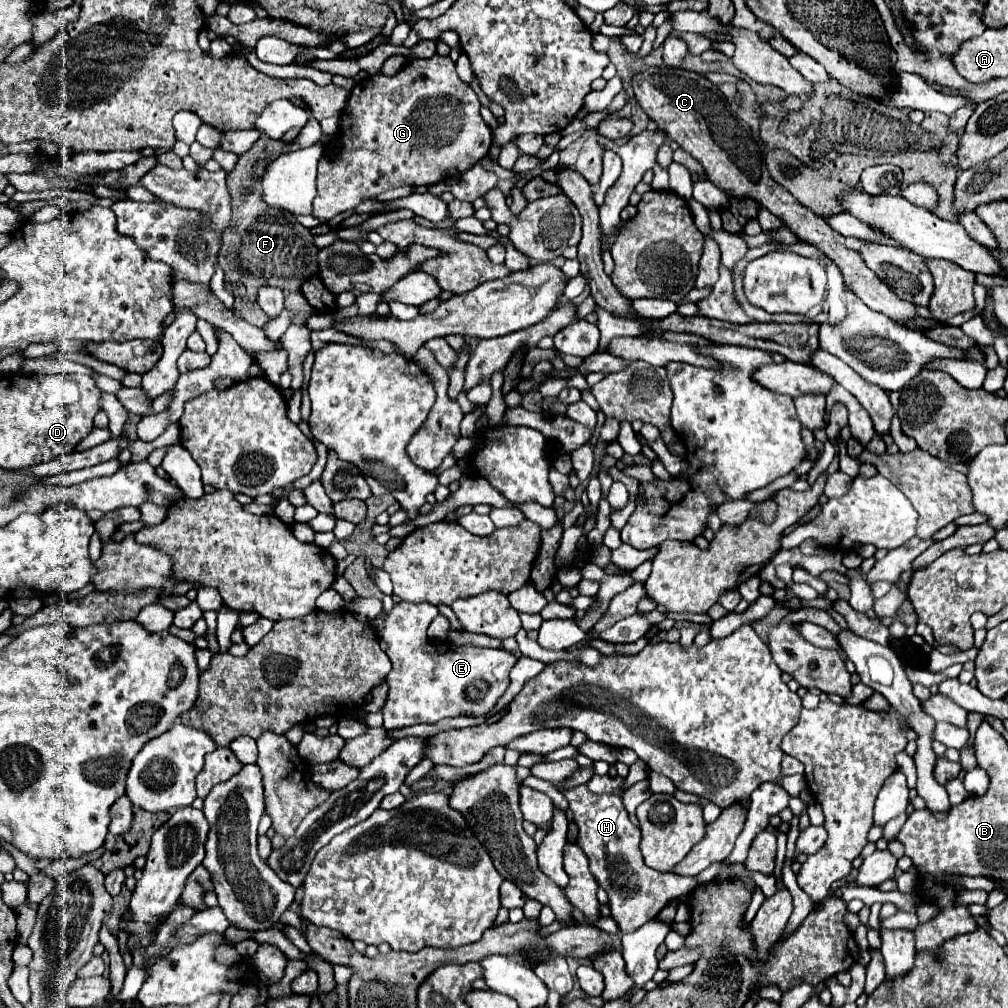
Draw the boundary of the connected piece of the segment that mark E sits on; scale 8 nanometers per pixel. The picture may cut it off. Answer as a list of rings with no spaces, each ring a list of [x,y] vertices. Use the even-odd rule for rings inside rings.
[[[400,602],[386,616],[380,638],[388,644],[388,658],[392,670],[386,676],[390,686],[386,706],[382,708],[384,728],[404,728],[414,724],[436,724],[450,716],[482,716],[494,708],[498,698],[510,684],[510,670],[516,664],[516,656],[504,650],[458,646],[454,642],[432,644],[426,638],[432,616],[438,616],[438,608],[432,604],[406,604]]]

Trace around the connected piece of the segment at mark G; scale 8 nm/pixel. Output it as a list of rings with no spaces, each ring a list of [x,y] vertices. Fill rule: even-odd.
[[[448,56],[414,58],[400,68],[396,76],[374,74],[360,80],[350,92],[346,110],[340,116],[340,152],[336,158],[320,158],[318,194],[312,202],[312,216],[322,224],[334,216],[356,208],[360,202],[400,186],[432,186],[444,178],[460,176],[484,156],[492,146],[492,130],[480,116],[480,100],[466,86]]]

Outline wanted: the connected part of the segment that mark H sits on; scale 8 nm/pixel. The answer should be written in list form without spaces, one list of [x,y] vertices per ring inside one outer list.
[[[586,786],[562,792],[574,812],[574,822],[580,828],[578,846],[590,862],[590,872],[608,894],[610,916],[616,920],[620,932],[634,932],[642,924],[654,920],[658,912],[678,896],[686,896],[698,884],[696,878],[662,874],[648,868],[640,854],[640,830],[630,822],[620,796],[592,794]]]

